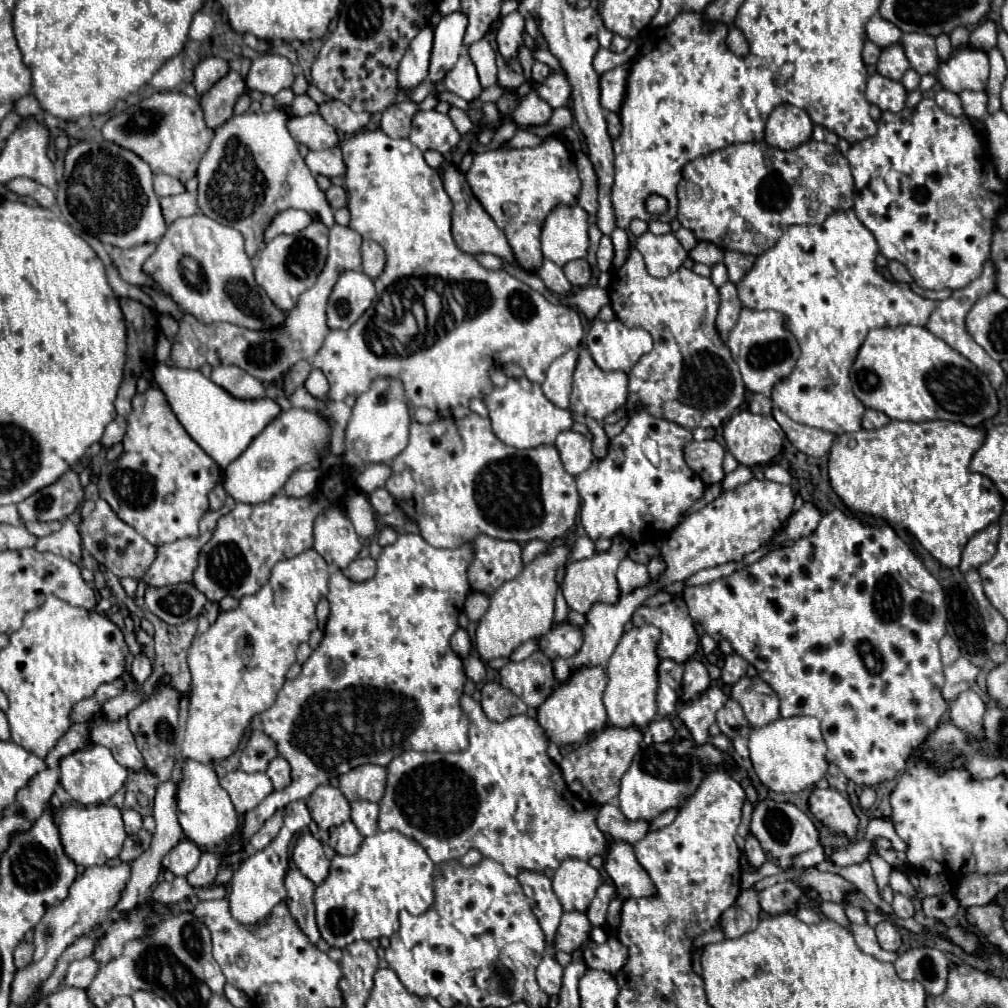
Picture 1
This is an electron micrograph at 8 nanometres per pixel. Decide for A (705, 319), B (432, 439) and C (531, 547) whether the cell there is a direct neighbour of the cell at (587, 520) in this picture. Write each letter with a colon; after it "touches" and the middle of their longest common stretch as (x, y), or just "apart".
A: touches (665, 419)
B: touches (579, 498)
C: apart

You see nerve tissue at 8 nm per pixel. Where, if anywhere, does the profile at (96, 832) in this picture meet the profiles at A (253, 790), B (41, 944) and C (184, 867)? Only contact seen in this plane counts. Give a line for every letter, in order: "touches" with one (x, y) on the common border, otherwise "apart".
A: apart
B: touches (95, 865)
C: apart

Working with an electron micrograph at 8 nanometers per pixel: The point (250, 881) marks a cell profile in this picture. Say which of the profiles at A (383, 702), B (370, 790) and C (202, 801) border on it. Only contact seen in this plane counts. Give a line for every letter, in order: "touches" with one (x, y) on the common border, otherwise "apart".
A: touches (293, 801)
B: apart
C: apart

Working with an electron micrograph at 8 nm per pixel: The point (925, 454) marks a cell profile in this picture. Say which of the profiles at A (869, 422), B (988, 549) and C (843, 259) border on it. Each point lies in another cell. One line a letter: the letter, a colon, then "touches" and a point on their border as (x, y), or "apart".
A: touches (877, 427)
B: touches (971, 537)
C: touches (848, 432)

